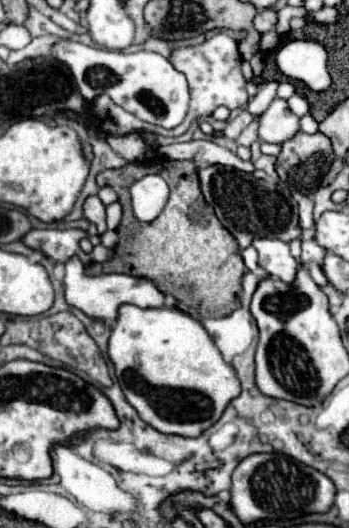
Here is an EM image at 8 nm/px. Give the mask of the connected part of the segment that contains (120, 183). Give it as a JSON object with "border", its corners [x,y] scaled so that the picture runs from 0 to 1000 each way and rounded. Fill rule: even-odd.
{"border":[[[481,299],[441,303],[424,314],[390,307],[338,322],[298,322],[281,333],[281,348],[332,360],[355,409],[338,428],[344,455],[327,470],[327,489],[298,500],[258,500],[252,519],[338,515],[378,519],[390,527],[424,523],[458,553],[499,561],[504,568],[573,591],[585,602],[636,602],[688,580],[682,557],[693,549],[693,523],[705,508],[688,485],[688,466],[665,451],[665,443],[625,420],[613,398],[585,383],[556,307]],[[424,326],[453,326],[476,345],[487,345],[487,379],[458,413],[418,424],[390,420],[390,413],[378,409],[367,356]]]}

